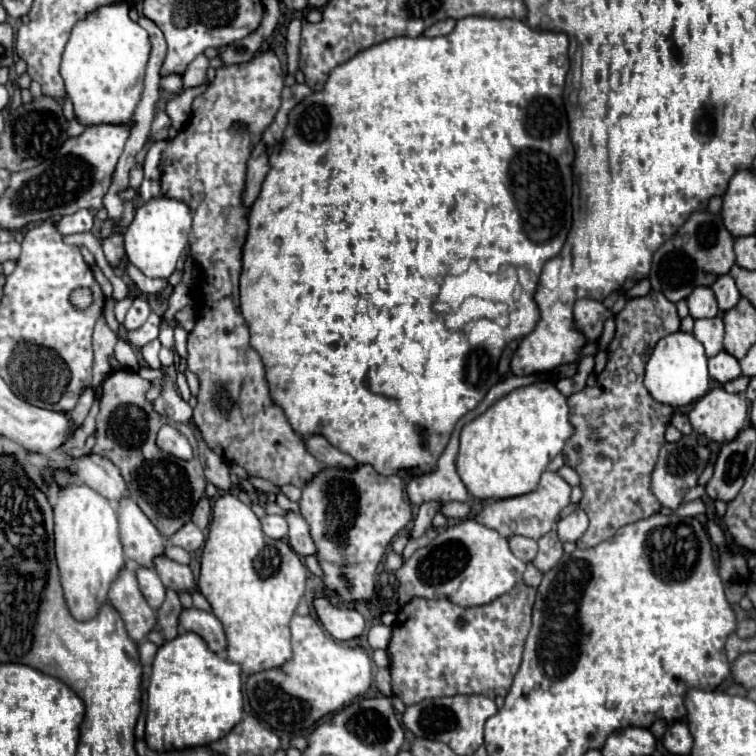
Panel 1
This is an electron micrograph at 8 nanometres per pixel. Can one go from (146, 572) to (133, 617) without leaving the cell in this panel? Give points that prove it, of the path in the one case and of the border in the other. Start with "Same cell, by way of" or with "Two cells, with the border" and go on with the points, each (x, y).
Two cells, with the border (134, 568), (144, 599), (156, 611)

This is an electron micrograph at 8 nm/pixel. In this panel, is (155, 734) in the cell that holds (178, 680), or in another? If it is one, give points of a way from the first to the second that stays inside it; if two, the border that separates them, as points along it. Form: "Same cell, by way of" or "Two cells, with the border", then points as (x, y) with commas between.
Same cell, by way of (155, 728)

